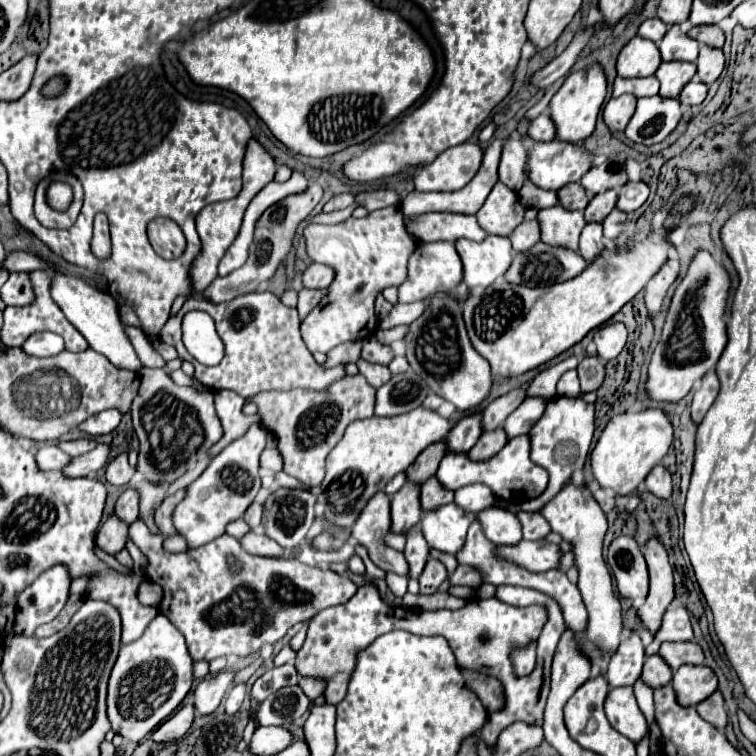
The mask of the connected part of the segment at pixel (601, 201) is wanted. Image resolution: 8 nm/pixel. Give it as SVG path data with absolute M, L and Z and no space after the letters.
M607 190L603 194L595 194L585 208L585 220L603 222L605 216L615 208L615 204L617 204L617 190Z

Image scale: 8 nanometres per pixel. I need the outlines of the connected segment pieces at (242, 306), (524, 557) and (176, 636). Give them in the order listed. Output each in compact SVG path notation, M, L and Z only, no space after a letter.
M255 292L245 294L241 300L231 300L225 304L209 304L203 300L187 300L181 310L171 316L163 330L159 332L159 340L165 344L171 344L177 348L179 358L187 360L187 350L179 336L179 324L181 318L189 310L203 310L207 312L217 326L217 334L225 344L225 356L223 364L217 366L203 366L195 362L195 358L189 358L189 362L195 366L195 380L199 380L209 390L233 390L243 398L255 396L265 390L293 390L293 388L313 388L321 390L333 384L335 380L345 376L343 364L335 366L331 370L321 368L311 352L305 348L299 332L299 318L297 310L287 308L275 294L271 292Z
M523 540L517 546L497 546L499 554L509 562L523 566L531 572L547 572L559 568L559 560L563 556L559 544L547 540Z
M159 614L151 620L145 634L121 646L119 658L109 678L107 714L113 732L131 740L143 740L155 726L159 726L173 710L181 704L193 684L193 660L187 654L183 634L169 622L167 616Z

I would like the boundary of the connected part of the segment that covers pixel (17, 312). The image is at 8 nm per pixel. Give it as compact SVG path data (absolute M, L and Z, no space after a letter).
M35 270L29 274L33 292L35 292L35 302L27 306L7 306L5 308L5 324L1 330L1 340L7 346L21 346L27 340L27 332L37 332L37 330L49 330L59 334L65 340L65 350L69 352L83 352L87 348L87 340L71 326L71 322L65 318L65 314L59 310L59 306L51 298L51 278L43 270Z

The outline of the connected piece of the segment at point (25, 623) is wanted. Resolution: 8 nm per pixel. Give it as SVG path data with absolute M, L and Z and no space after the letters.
M53 566L27 586L17 602L17 636L33 636L41 624L51 622L63 610L69 596L69 572L65 566Z

